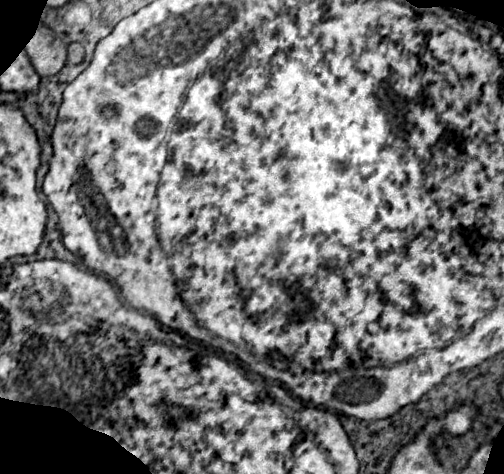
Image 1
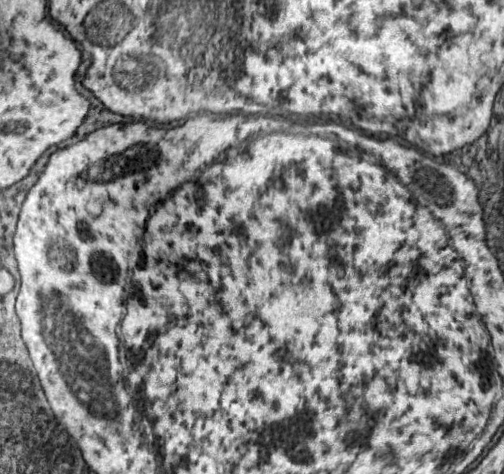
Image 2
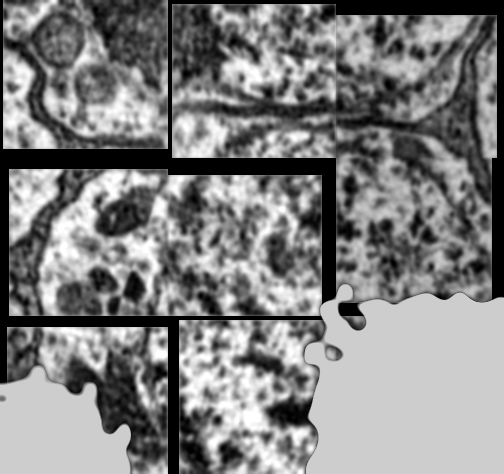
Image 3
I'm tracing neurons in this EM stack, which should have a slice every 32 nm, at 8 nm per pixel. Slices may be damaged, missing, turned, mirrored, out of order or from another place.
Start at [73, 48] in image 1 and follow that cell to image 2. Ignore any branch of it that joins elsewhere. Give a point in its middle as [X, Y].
[4, 283]

